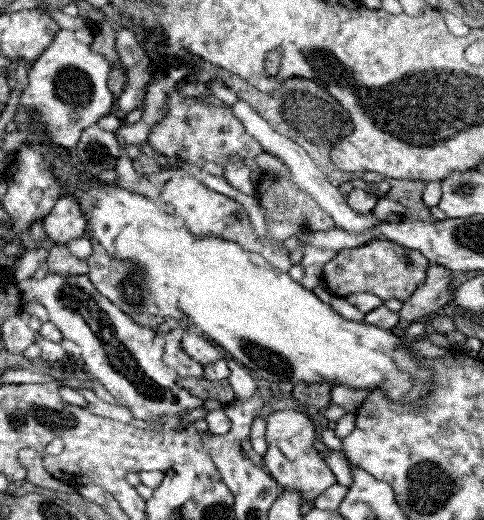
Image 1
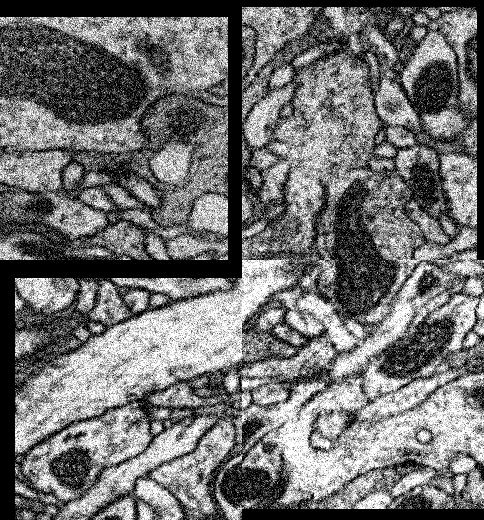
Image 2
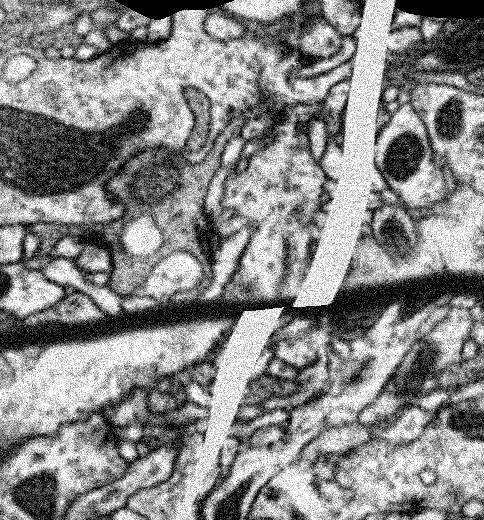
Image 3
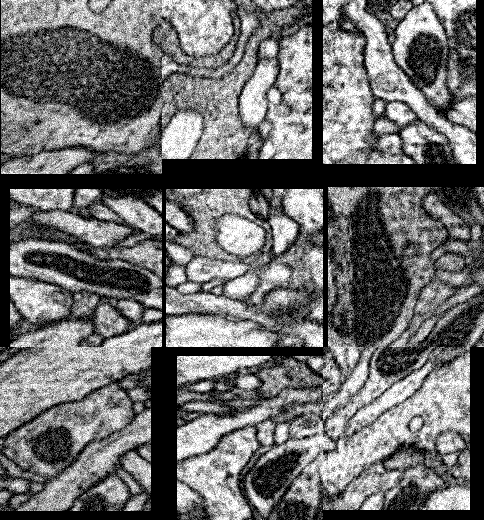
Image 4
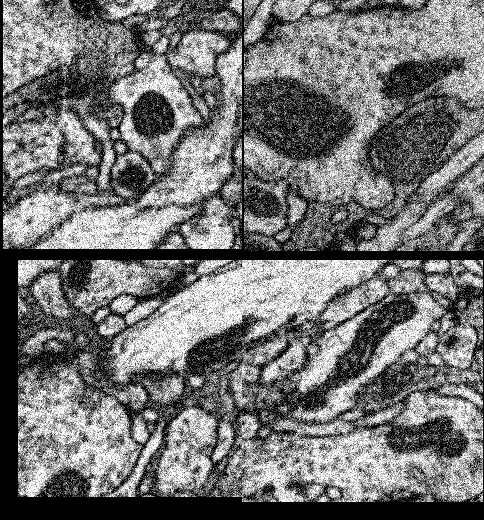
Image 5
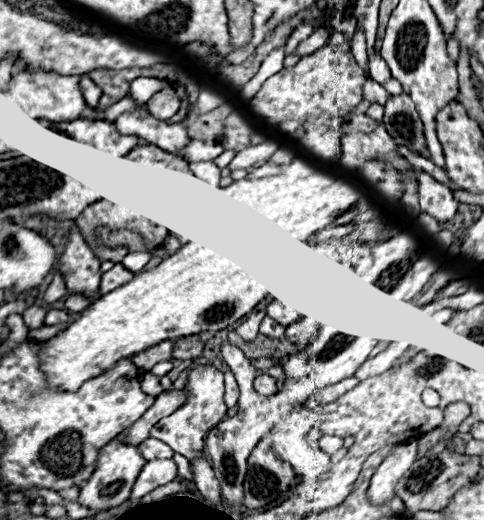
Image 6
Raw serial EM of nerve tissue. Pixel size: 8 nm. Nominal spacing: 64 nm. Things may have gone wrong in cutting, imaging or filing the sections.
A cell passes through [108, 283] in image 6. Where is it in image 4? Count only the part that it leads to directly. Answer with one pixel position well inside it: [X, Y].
[132, 310]

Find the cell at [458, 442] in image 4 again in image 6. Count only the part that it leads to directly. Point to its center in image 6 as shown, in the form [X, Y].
[483, 431]

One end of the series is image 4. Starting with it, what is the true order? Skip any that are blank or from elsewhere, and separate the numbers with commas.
4, 2, 3, 6, 1, 5

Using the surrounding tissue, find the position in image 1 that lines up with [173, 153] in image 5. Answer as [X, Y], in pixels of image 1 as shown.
[57, 119]

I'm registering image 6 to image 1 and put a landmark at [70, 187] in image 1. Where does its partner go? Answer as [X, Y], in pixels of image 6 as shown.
[433, 165]

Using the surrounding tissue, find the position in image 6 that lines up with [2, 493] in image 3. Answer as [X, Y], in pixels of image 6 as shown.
[25, 453]

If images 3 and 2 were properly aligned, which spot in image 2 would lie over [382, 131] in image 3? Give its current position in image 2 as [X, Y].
[411, 60]

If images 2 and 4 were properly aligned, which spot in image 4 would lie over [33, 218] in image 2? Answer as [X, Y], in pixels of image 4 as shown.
[48, 231]

